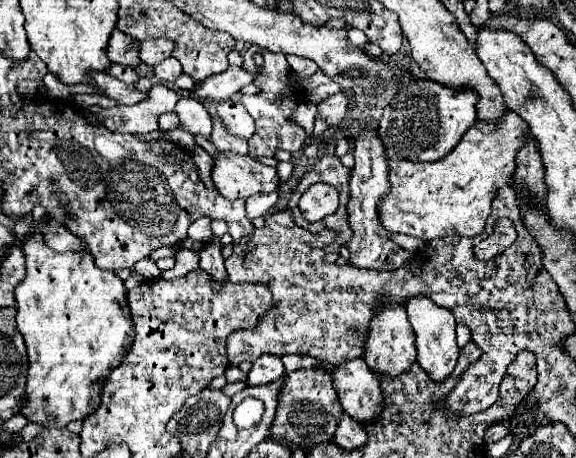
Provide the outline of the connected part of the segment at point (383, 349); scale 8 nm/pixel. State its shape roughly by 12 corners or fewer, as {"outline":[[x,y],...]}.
{"outline":[[405,306],[375,308],[363,348],[377,374],[417,360]]}

